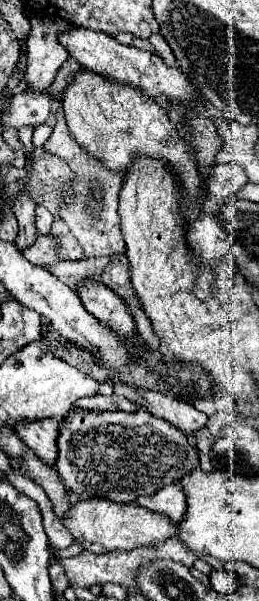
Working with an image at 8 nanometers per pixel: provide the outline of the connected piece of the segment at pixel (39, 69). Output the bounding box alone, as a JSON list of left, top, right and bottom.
[25,17,71,91]

